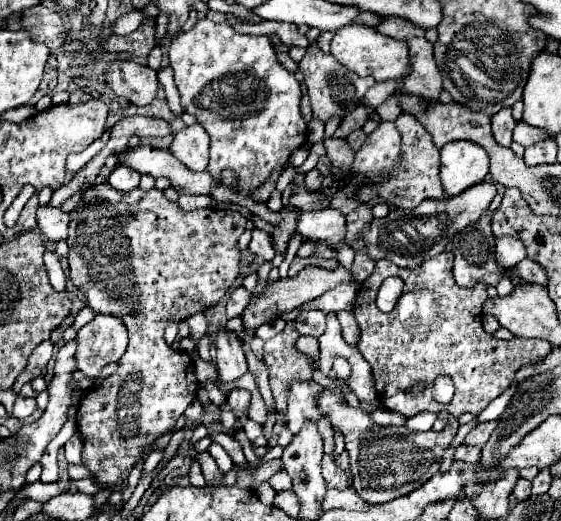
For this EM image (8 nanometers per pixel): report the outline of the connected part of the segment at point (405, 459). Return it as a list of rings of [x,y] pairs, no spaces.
[[[329,391],[321,393],[319,407],[321,413],[329,413],[333,429],[345,435],[345,447],[349,451],[355,491],[361,499],[369,503],[385,503],[415,491],[415,487],[421,487],[431,475],[439,471],[443,453],[451,445],[459,427],[457,419],[451,417],[441,433],[407,431],[403,435],[403,427],[379,427],[371,421],[369,413],[343,405],[343,401],[339,397],[333,397]]]

